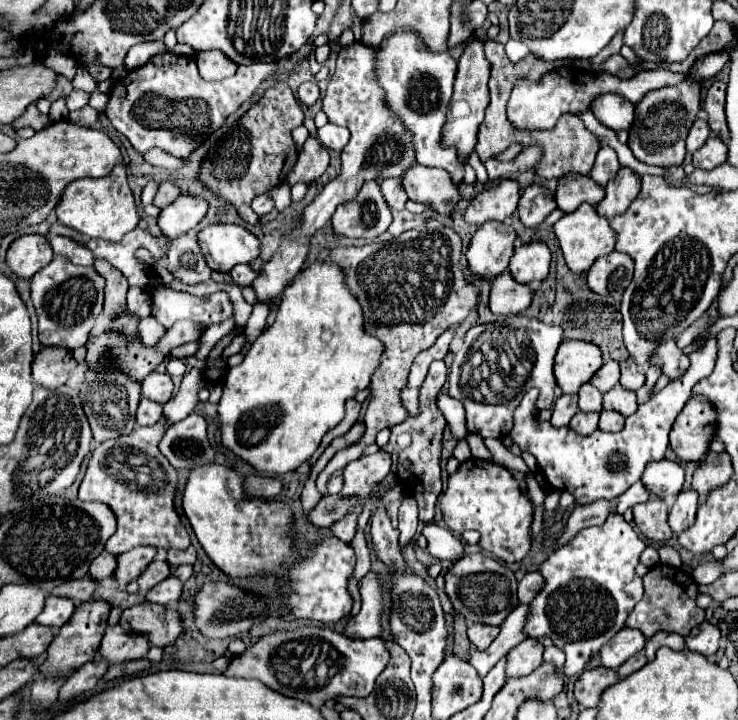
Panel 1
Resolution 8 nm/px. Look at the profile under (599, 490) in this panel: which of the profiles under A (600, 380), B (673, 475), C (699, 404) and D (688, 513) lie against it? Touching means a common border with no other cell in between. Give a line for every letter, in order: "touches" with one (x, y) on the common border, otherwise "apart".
A: apart
B: touches (648, 464)
C: touches (674, 421)
D: apart

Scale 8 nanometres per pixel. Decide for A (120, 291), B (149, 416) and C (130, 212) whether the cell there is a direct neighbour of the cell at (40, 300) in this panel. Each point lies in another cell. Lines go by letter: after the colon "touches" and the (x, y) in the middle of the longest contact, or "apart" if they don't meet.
A: touches (104, 286)
B: apart
C: apart

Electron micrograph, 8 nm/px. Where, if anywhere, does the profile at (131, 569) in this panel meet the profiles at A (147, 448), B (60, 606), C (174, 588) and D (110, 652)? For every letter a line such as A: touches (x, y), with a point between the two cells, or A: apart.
A: touches (138, 545)
B: apart
C: apart
D: apart

